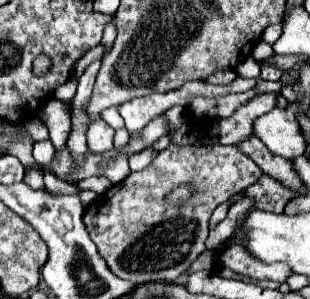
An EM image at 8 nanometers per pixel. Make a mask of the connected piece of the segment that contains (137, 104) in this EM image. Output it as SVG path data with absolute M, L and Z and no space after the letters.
M264 65L261 67L261 73L258 78L248 79L238 76L227 86L209 85L209 83L205 83L205 81L189 81L189 83L185 83L181 89L175 89L175 91L169 91L169 93L163 93L163 95L149 95L149 97L131 99L129 103L123 103L123 105L119 107L119 113L121 113L121 117L125 119L125 127L127 127L129 135L135 135L135 137L137 137L137 133L139 133L139 131L143 131L143 129L145 129L145 125L147 125L147 123L151 123L157 115L161 115L163 111L167 111L171 105L185 105L185 103L189 101L189 97L193 97L193 95L199 95L199 93L203 93L203 95L217 95L217 93L241 93L252 89L259 80L278 81L282 74L283 72L281 70L269 65Z

